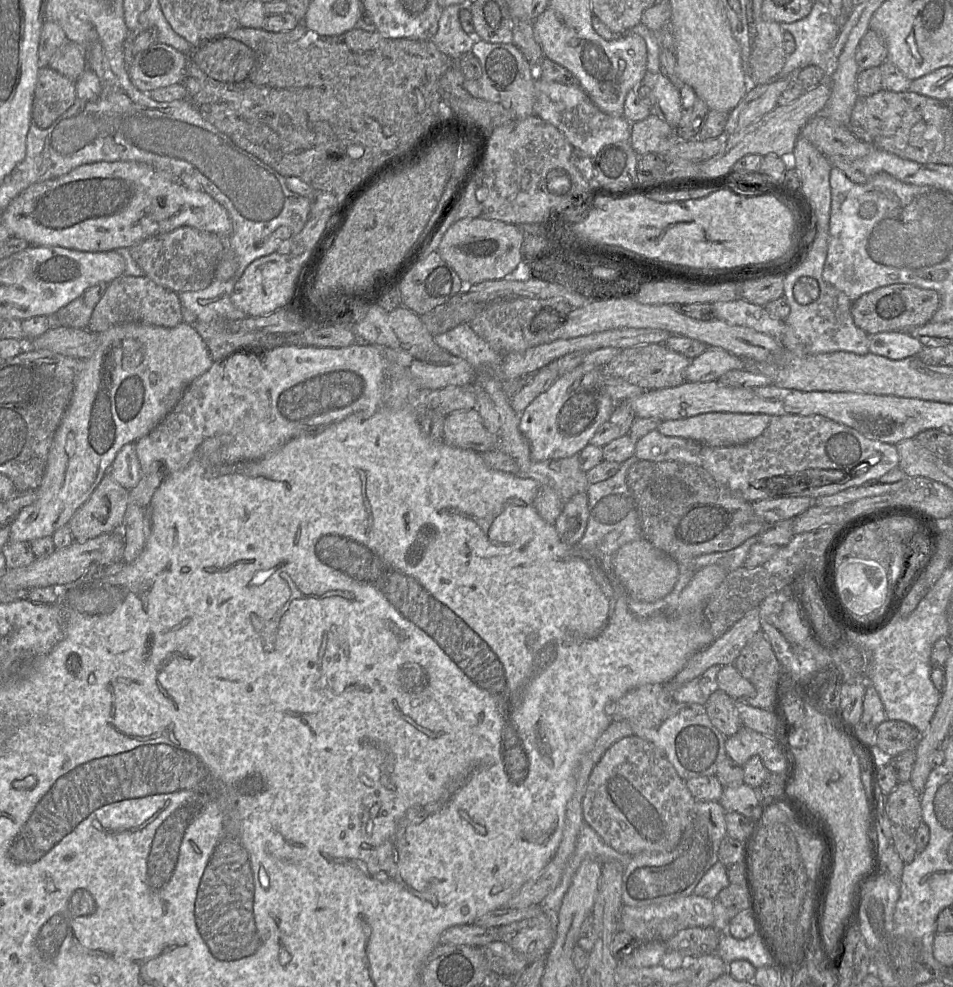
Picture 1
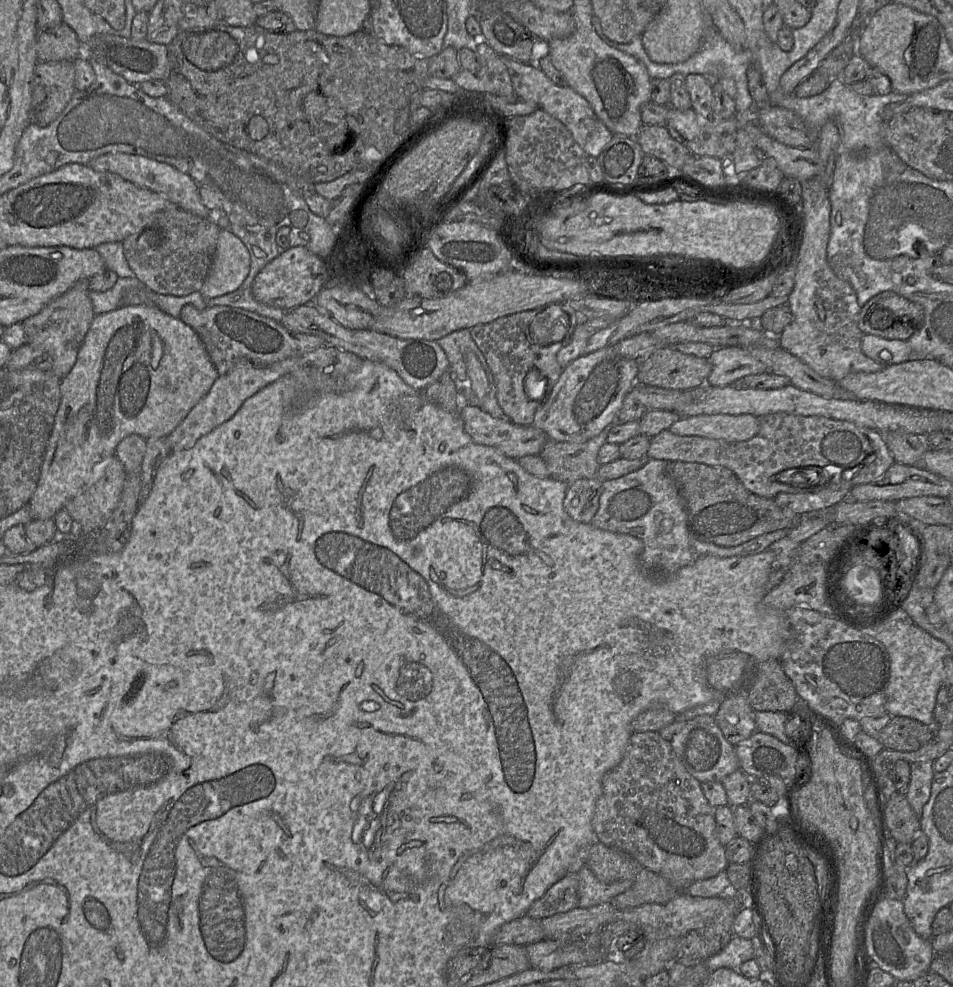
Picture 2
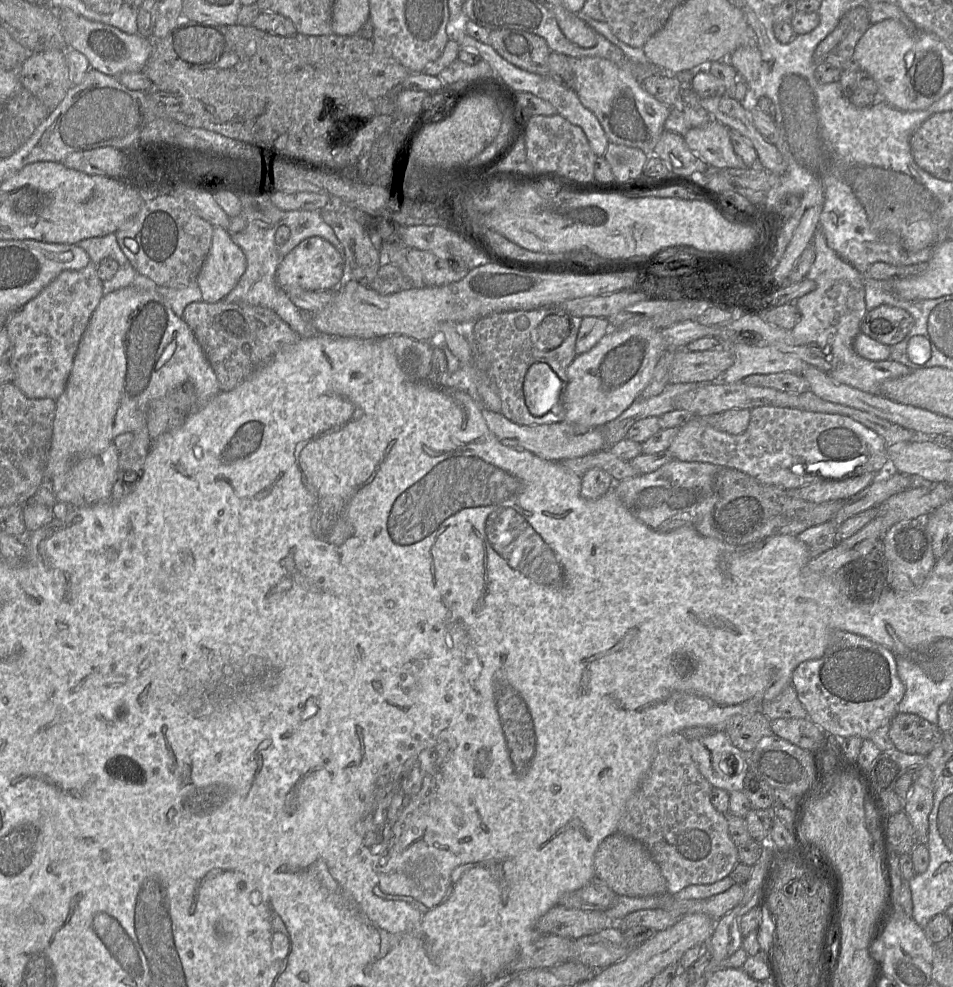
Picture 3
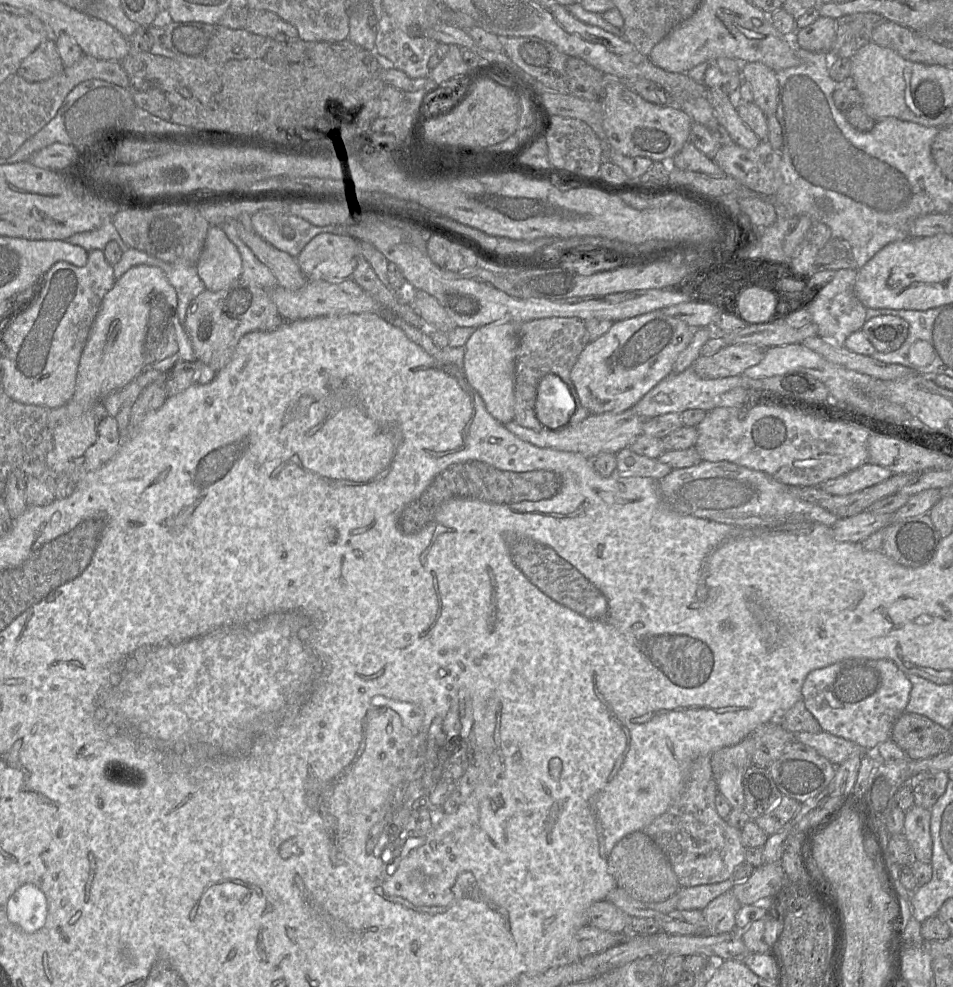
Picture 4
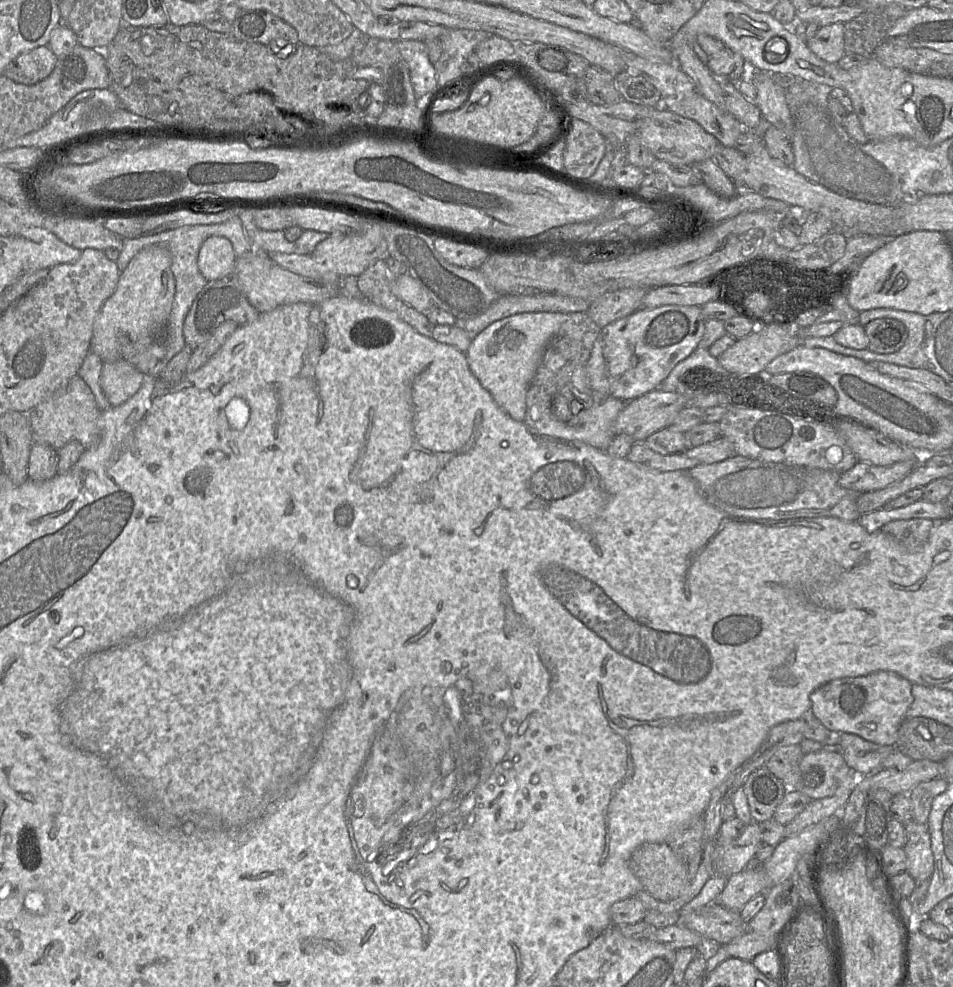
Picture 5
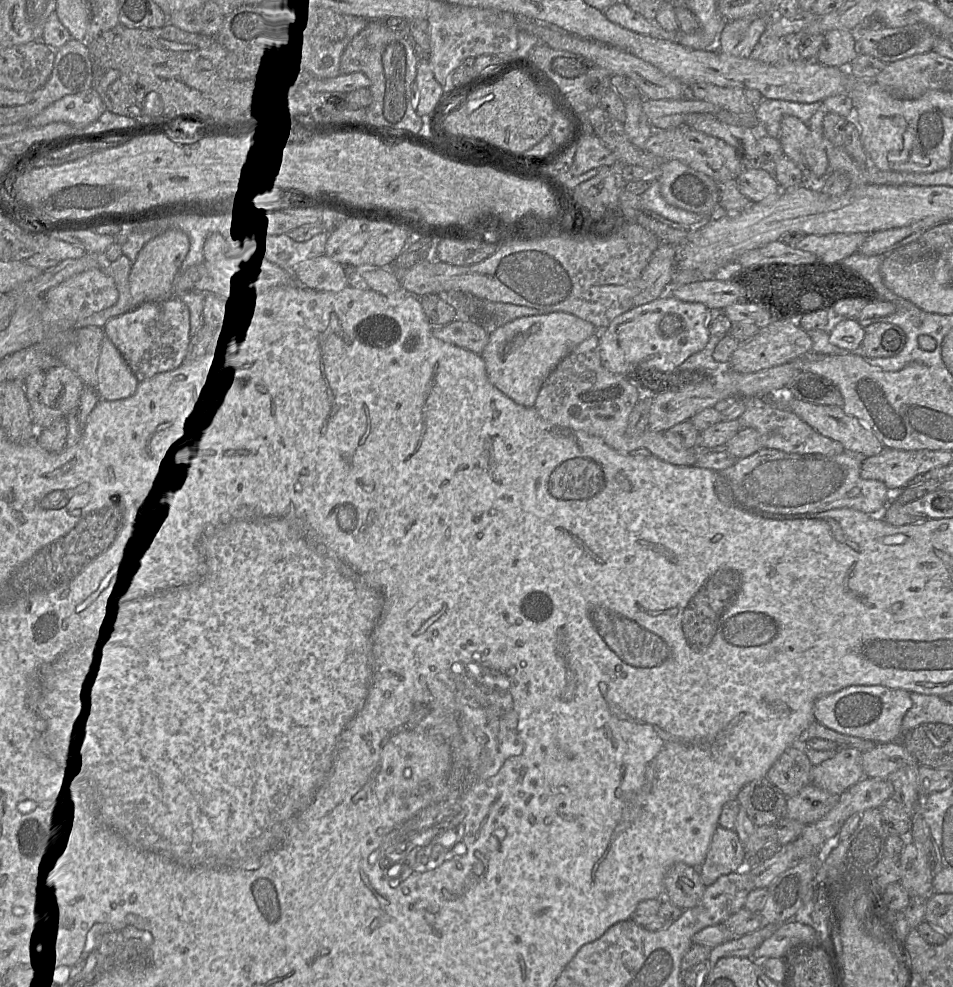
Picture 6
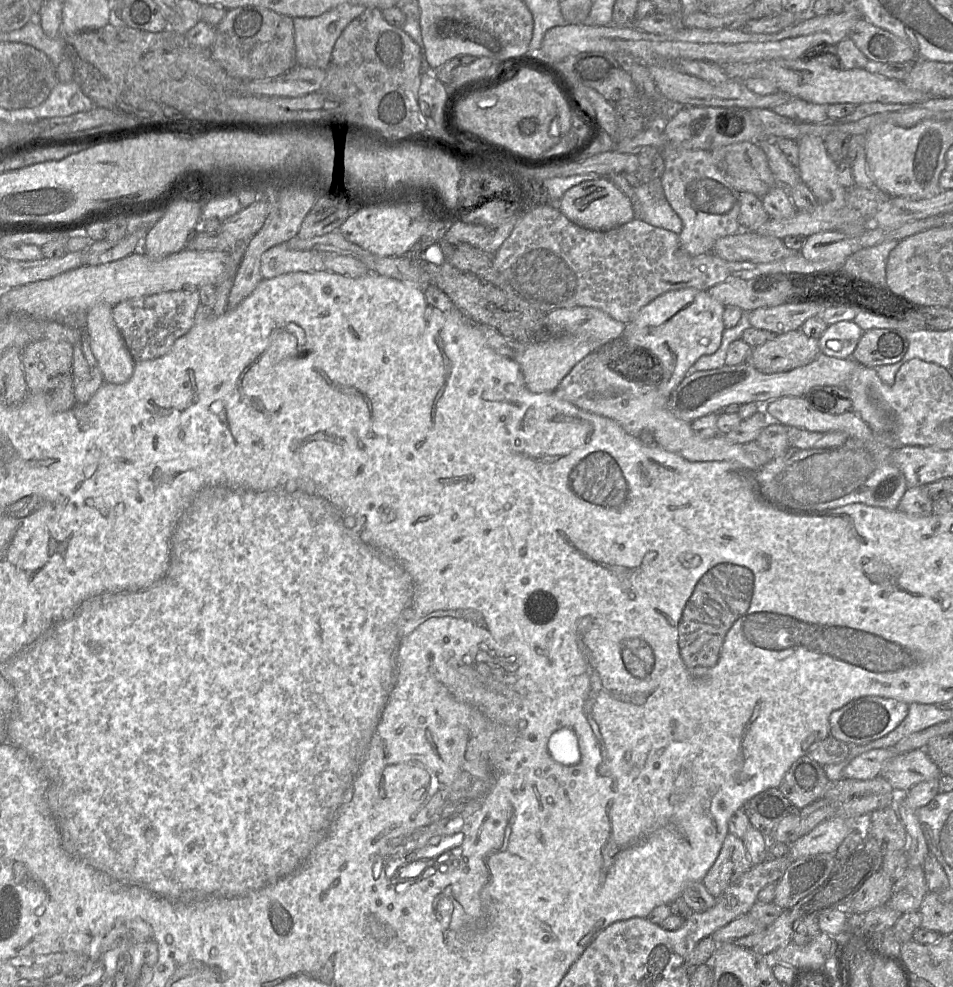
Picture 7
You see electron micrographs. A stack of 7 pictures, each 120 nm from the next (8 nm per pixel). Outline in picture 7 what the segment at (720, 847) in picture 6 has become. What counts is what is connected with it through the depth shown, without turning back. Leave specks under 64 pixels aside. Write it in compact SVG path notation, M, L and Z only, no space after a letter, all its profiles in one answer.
M729 832L717 859L708 870L702 883L709 893L717 898L752 866L743 841Z

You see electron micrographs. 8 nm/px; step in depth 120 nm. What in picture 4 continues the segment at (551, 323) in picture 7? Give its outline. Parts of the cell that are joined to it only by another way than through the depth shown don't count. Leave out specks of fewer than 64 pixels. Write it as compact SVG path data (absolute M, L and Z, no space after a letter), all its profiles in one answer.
M513 322L481 326L465 345L463 372L468 384L480 395L487 411L501 424L514 418L514 373L518 348L518 326Z

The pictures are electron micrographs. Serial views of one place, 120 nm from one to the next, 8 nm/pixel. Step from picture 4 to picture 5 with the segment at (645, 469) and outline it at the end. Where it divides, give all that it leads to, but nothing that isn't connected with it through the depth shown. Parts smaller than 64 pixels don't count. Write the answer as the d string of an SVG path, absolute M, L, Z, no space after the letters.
M644 442L632 445L626 459L660 472L675 470L690 470L701 464L696 459L687 457L684 453L662 455L648 448Z

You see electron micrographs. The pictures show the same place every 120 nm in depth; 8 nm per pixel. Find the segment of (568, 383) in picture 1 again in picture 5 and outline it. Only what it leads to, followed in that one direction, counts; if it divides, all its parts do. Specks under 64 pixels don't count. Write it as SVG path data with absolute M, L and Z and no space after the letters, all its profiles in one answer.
M664 305L640 308L608 324L601 329L587 362L591 388L601 396L617 398L624 402L654 391L680 361L696 350L704 334L705 322L699 306Z

